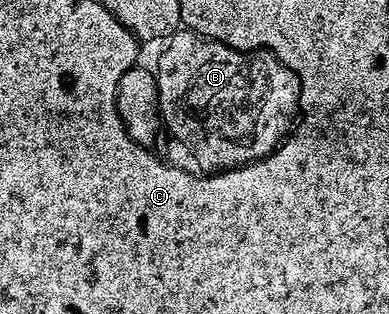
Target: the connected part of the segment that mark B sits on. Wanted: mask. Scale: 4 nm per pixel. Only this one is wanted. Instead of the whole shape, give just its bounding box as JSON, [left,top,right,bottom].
[156,29,302,159]

